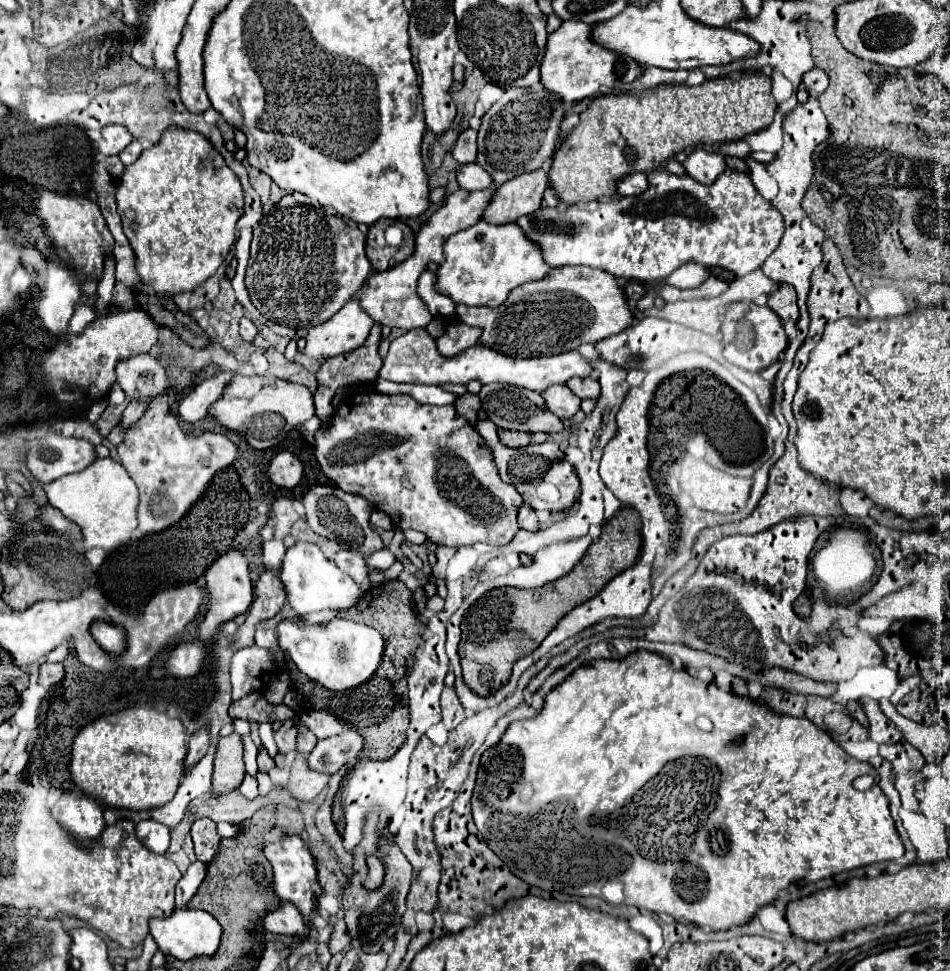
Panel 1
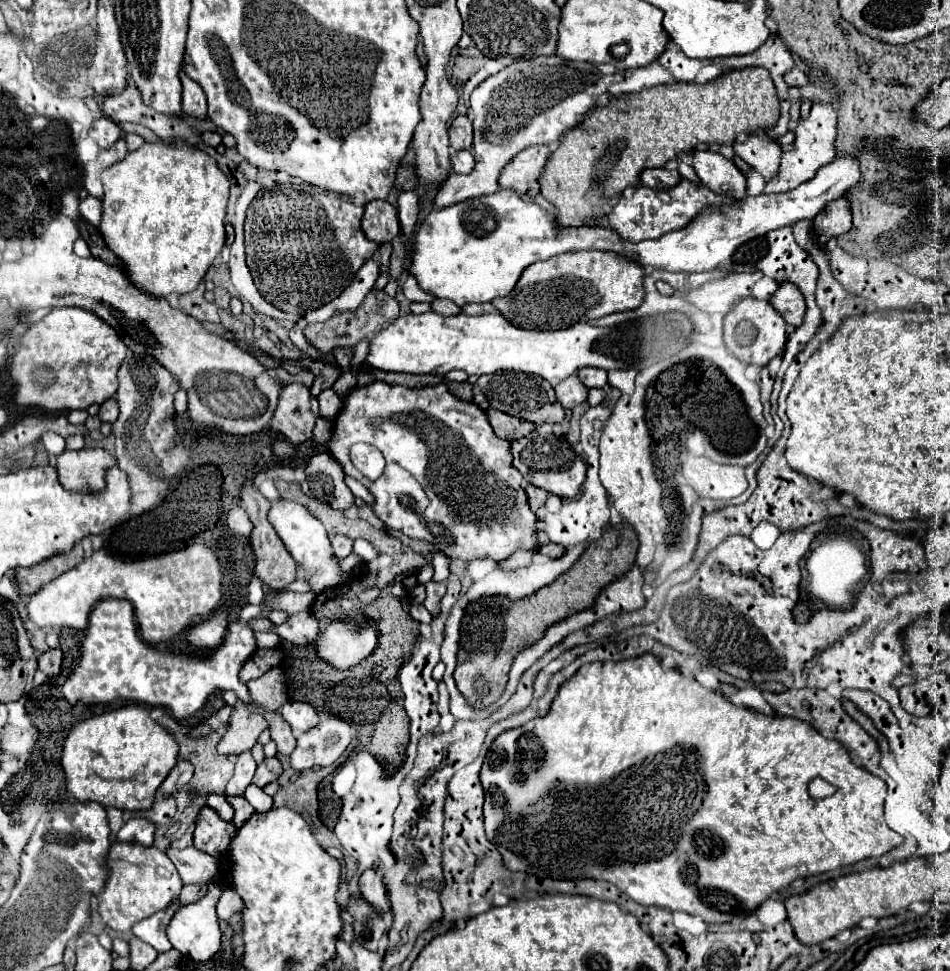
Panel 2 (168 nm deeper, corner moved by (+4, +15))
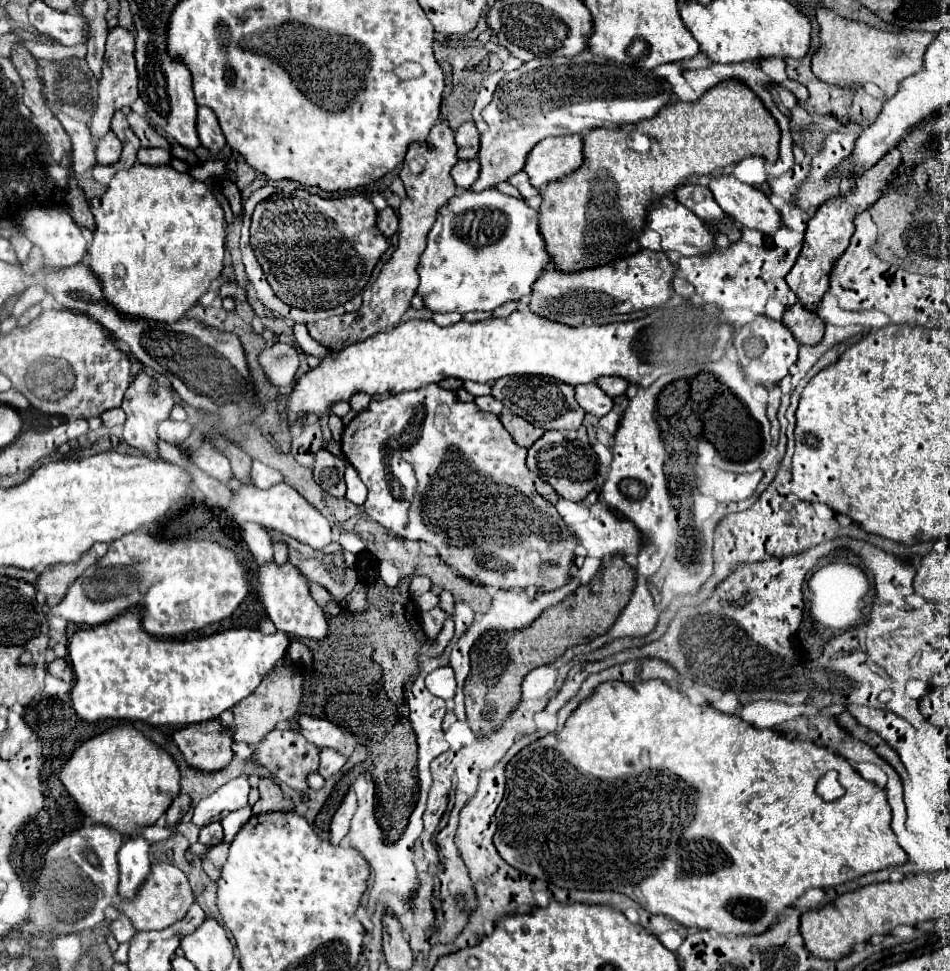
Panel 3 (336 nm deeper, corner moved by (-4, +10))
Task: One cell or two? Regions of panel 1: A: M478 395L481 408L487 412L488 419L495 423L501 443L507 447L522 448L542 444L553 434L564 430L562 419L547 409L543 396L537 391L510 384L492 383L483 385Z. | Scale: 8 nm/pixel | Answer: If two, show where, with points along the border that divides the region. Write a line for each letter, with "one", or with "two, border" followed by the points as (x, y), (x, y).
A: two, border (498, 429), (546, 432), (551, 436)

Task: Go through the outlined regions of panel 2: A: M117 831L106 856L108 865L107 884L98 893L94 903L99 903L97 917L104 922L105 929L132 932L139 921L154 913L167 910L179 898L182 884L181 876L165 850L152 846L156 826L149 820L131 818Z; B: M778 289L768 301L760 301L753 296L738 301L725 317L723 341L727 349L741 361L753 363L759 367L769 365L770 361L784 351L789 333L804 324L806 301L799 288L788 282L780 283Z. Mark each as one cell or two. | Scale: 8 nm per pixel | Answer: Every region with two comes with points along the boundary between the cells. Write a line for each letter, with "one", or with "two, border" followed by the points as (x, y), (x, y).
A: two, border (113, 839), (120, 842), (129, 841), (139, 845), (151, 846)
B: two, border (768, 301), (782, 318), (789, 332)

